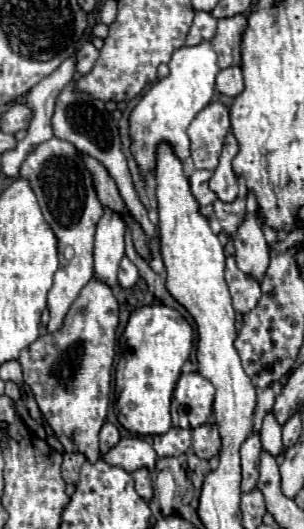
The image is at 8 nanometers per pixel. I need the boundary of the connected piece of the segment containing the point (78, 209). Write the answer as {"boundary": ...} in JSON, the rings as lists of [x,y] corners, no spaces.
{"boundary":[[[57,137],[41,143],[25,159],[19,177],[31,181],[43,215],[59,239],[59,269],[55,273],[55,281],[47,299],[51,313],[47,331],[55,333],[63,325],[71,303],[93,275],[93,235],[95,225],[103,215],[103,205],[97,199],[91,173],[85,169],[81,157],[77,155],[77,149]]]}

